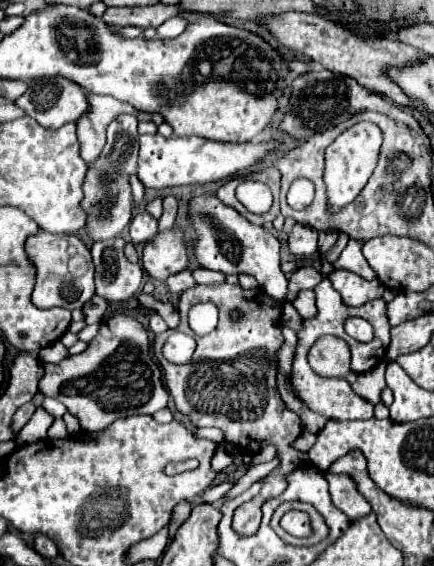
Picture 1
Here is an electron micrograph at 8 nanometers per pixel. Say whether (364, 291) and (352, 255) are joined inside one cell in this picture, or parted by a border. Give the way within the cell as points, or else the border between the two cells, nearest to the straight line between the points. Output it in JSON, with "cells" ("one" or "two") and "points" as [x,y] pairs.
{"cells":"two","points":[[334,270],[345,269],[348,271],[352,271],[352,273],[360,275],[363,279],[366,279],[367,281],[374,281],[374,279],[378,279]]}

